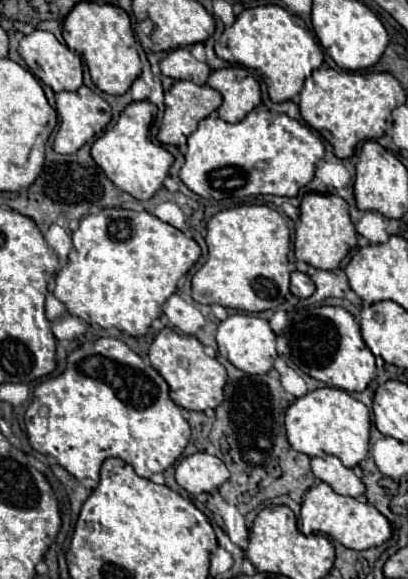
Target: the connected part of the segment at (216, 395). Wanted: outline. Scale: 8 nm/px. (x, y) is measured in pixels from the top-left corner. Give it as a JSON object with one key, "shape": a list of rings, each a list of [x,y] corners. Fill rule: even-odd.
{"shape":[[[164,328],[154,338],[150,350],[148,350],[150,364],[154,370],[160,372],[160,376],[170,386],[170,398],[186,410],[204,412],[208,408],[216,408],[224,400],[224,386],[226,386],[226,368],[216,360],[210,358],[196,336],[184,336],[178,334],[172,328]]]}

